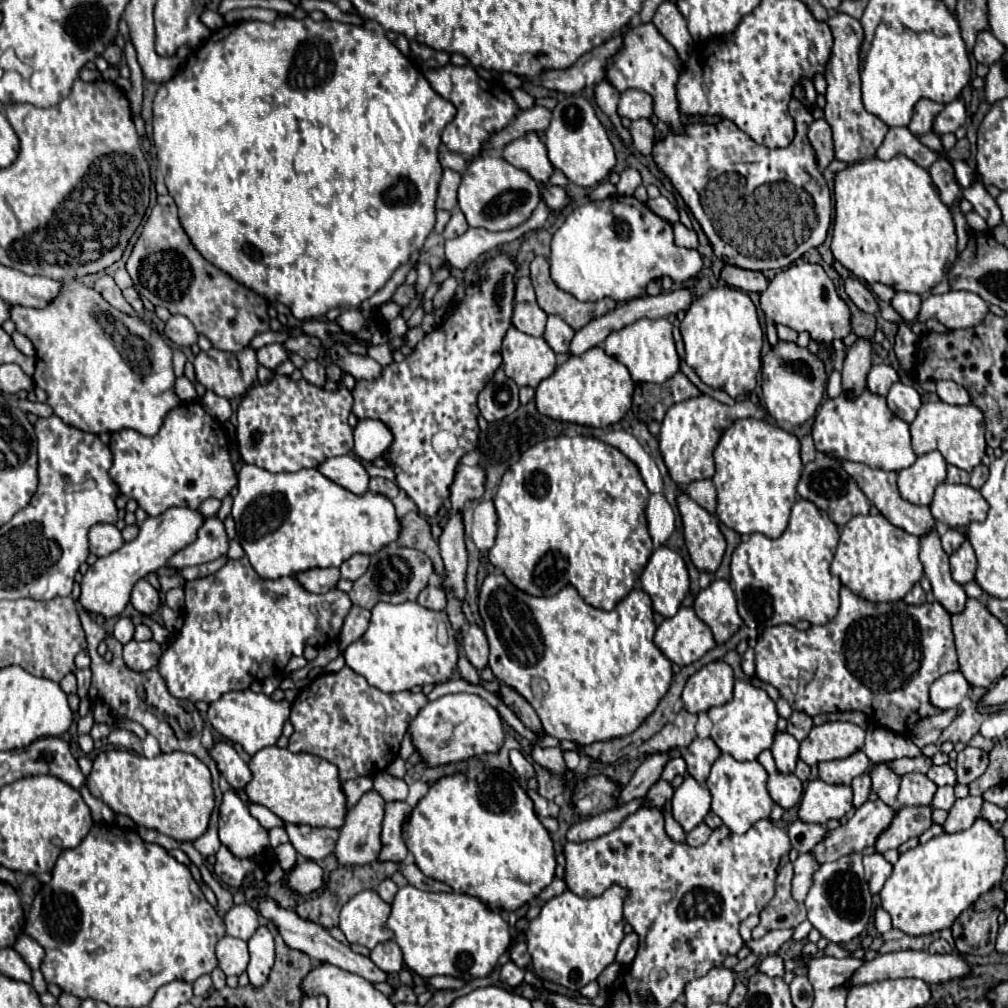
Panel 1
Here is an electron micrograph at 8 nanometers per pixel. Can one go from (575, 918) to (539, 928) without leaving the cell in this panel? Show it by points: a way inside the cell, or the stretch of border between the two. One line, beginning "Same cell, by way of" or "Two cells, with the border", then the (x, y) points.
Same cell, by way of (541, 927)

